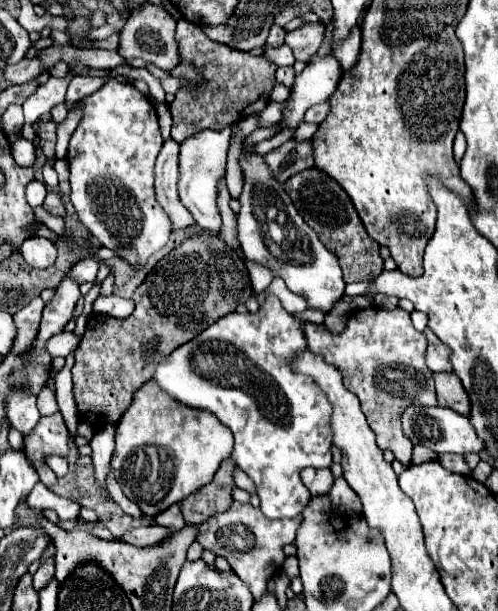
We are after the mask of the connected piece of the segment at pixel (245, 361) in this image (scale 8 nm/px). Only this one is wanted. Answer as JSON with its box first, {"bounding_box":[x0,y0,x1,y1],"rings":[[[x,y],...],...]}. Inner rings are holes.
{"bounding_box":[154,293,332,519],"rings":[[[266,293],[266,299],[256,313],[234,311],[232,315],[220,317],[196,339],[164,357],[154,373],[154,381],[176,401],[194,409],[208,409],[232,429],[236,439],[232,459],[254,481],[260,497],[260,511],[270,519],[296,517],[308,505],[310,491],[300,479],[300,471],[304,467],[332,465],[332,429],[328,427],[332,405],[328,403],[324,391],[320,391],[320,387],[316,387],[308,375],[296,375],[292,371],[292,355],[298,355],[304,349],[306,337],[300,321],[280,305],[276,295]]]}

